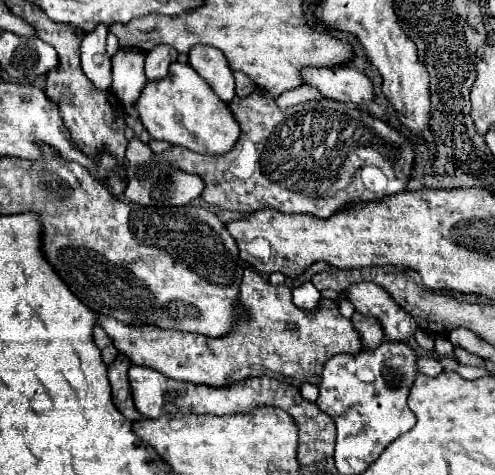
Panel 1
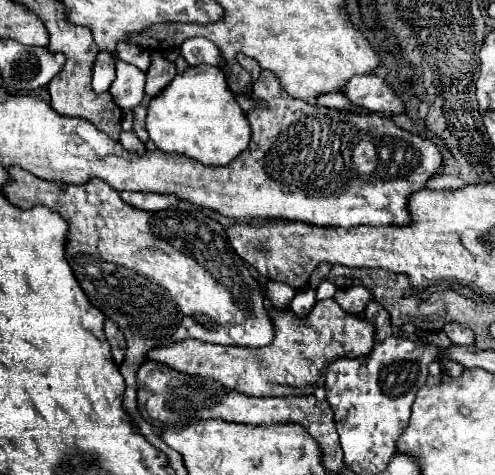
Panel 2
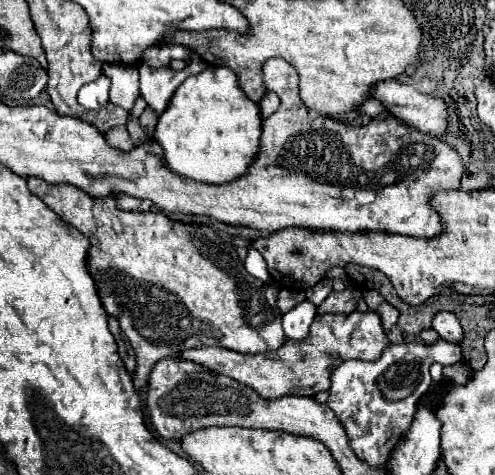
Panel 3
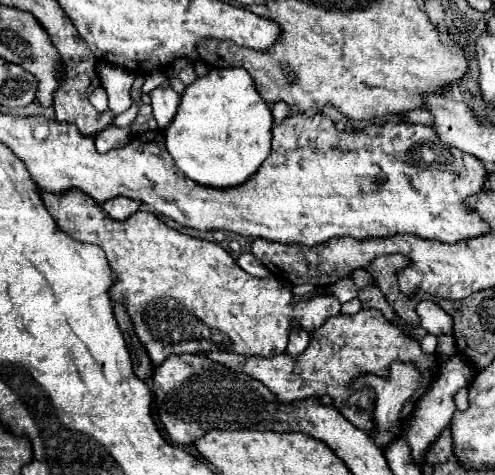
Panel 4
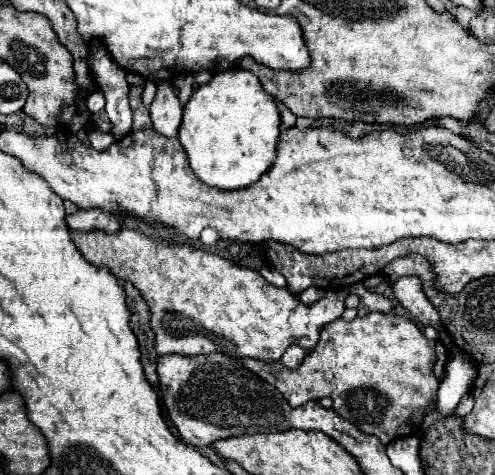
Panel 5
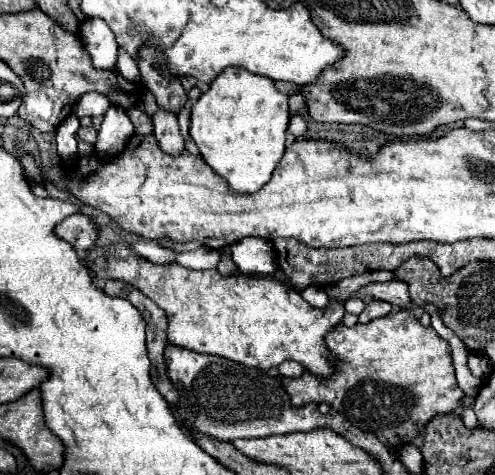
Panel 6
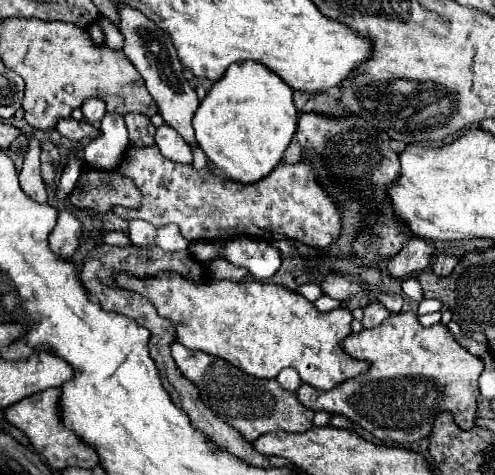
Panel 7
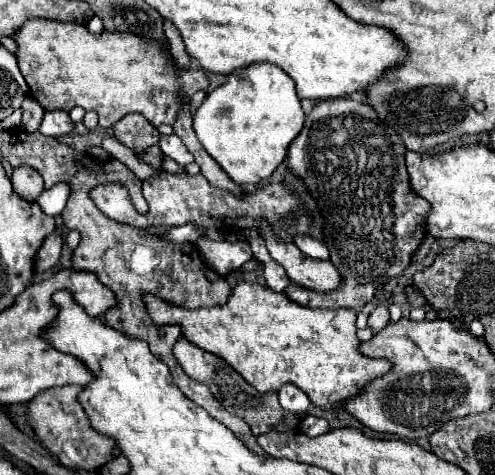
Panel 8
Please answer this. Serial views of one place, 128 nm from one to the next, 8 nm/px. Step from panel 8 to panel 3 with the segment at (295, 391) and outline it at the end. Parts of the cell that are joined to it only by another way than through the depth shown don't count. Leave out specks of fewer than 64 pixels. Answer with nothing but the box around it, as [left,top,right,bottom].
[282,302,316,342]

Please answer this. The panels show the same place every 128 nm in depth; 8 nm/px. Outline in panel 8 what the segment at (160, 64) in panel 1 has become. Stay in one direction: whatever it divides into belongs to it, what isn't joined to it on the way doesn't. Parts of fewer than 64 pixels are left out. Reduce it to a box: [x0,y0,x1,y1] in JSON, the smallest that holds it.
[160,134,194,166]

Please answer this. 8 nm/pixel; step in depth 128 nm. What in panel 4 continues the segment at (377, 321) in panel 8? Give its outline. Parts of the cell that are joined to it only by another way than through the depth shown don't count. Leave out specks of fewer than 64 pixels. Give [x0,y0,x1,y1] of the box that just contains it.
[358,284,396,320]

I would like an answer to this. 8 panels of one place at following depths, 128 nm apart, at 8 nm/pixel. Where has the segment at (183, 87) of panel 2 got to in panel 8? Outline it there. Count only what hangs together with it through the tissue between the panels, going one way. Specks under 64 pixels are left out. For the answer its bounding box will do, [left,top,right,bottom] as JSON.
[194,62,304,186]

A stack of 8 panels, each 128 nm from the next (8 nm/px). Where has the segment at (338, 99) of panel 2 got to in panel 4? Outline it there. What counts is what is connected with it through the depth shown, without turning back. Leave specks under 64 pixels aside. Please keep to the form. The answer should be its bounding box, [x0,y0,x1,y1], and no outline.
[406,110,434,126]

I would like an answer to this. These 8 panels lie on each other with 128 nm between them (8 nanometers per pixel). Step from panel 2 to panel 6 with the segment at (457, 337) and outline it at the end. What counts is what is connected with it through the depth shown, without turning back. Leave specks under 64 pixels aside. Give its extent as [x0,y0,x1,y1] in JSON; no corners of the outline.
[360,280,412,308]

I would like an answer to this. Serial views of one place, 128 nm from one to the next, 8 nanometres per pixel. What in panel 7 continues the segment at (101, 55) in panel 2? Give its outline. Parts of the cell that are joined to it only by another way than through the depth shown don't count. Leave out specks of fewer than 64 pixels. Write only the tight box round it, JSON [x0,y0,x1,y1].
[82,98,106,124]

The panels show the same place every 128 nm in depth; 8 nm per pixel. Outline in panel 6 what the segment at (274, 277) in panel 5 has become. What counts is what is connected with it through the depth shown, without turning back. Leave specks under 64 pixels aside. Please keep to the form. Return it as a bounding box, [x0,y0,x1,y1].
[178,248,220,270]

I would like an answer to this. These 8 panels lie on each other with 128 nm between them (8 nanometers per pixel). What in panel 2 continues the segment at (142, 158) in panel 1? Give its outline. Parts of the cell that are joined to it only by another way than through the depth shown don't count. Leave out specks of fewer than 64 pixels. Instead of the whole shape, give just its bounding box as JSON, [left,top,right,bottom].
[120,132,144,154]

